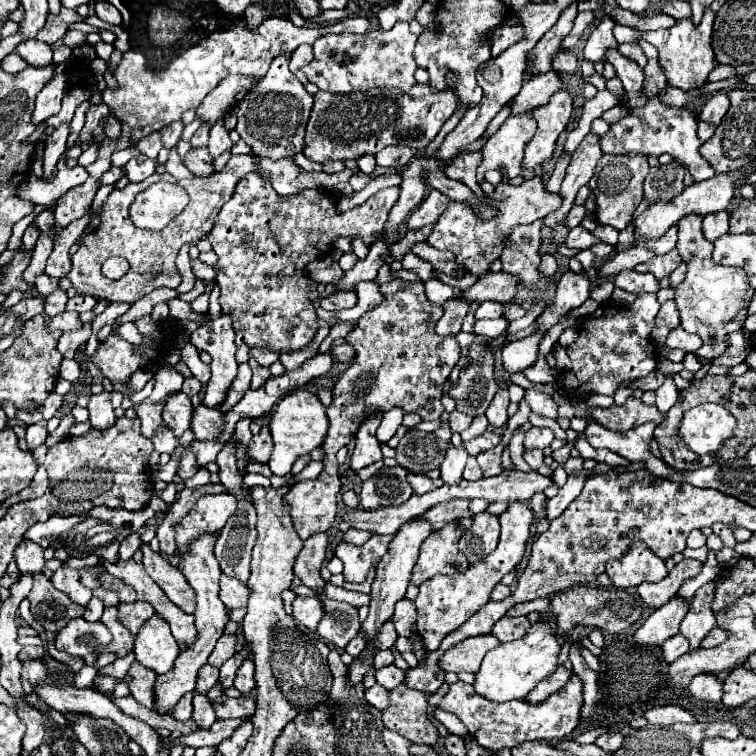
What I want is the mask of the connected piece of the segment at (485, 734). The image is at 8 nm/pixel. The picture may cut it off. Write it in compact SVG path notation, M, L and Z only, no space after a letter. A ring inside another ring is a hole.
M572 674L564 688L560 688L556 694L552 694L546 702L538 706L530 706L524 700L510 700L502 704L486 702L486 698L478 698L478 694L472 692L470 684L456 682L442 698L440 708L444 712L456 714L462 720L462 724L468 728L470 736L476 738L480 746L496 752L502 748L514 748L526 740L546 740L546 742L564 740L576 728L582 704L584 704L582 680L576 674Z

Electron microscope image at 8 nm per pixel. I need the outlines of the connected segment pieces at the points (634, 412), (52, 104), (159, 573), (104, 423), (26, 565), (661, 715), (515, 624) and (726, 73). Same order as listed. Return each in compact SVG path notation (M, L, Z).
M630 396L624 406L612 406L606 410L596 408L592 418L610 430L630 430L642 422L660 424L664 420L664 414L660 414L656 406L646 406L642 400Z
M58 74L54 76L44 88L42 92L36 96L36 108L34 108L34 124L44 122L46 118L54 116L60 112L60 100L66 94L68 84L66 84L66 76Z
M142 544L140 550L144 552L144 568L148 572L148 576L164 590L164 594L178 606L182 608L186 614L194 614L196 610L196 594L194 588L186 582L184 574L170 566L158 552L152 552L150 546Z
M102 392L98 396L92 396L90 398L90 424L92 428L110 428L114 426L116 422L116 416L114 416L114 408L110 404L110 392Z
M22 540L14 550L14 562L18 564L20 572L40 572L44 568L44 548L30 540Z
M658 706L652 708L644 714L644 718L648 720L648 724L662 724L662 726L670 726L677 722L686 722L686 724L694 724L698 722L694 716L690 716L684 708L680 706Z
M518 616L518 618L502 618L494 624L492 634L500 640L500 642L508 642L508 640L518 640L522 638L530 628L530 622L526 616Z
M718 64L718 66L712 70L712 74L708 76L706 82L718 82L718 80L724 80L724 78L730 78L730 74L734 74L734 66L722 66L722 64Z

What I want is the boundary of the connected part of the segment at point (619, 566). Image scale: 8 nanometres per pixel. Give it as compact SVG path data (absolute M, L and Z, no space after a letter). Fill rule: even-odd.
M636 540L620 560L606 562L606 574L616 588L634 588L642 582L658 582L666 578L668 568L644 542Z

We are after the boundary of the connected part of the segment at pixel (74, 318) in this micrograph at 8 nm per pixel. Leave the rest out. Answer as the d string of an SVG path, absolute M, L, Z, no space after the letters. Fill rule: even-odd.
M62 312L54 318L46 320L48 330L78 330L82 326L82 322L78 320L78 312Z

